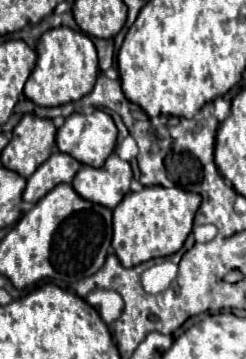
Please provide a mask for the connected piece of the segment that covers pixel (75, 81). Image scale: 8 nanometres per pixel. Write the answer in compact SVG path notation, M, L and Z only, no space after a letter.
M59 26L45 32L37 44L37 66L25 84L25 96L39 106L61 106L89 94L99 74L97 50L87 34Z

